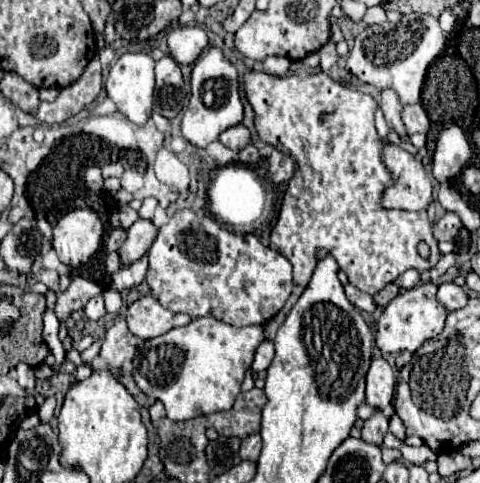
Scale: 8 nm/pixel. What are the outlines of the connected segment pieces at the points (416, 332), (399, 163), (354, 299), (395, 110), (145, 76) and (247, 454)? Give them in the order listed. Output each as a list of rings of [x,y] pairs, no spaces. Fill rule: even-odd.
[[[432,282],[418,284],[390,300],[390,304],[384,308],[376,324],[376,346],[382,354],[392,354],[400,350],[416,352],[422,346],[422,342],[426,342],[428,338],[436,338],[440,334],[448,312],[436,300],[436,290],[438,286]]]
[[[396,144],[384,146],[384,164],[396,178],[396,184],[384,192],[384,208],[426,210],[432,204],[432,182],[414,154]]]
[[[344,284],[344,294],[346,298],[360,310],[366,310],[366,312],[372,312],[376,306],[372,302],[372,296],[370,294],[364,294],[362,290],[356,290],[352,284]]]
[[[384,90],[384,94],[380,94],[380,108],[384,112],[388,128],[394,130],[398,136],[406,136],[406,128],[404,128],[404,124],[400,120],[402,104],[396,98],[396,94],[392,94],[392,90]]]
[[[144,52],[122,54],[116,64],[110,68],[106,80],[106,92],[116,102],[118,112],[138,126],[144,126],[152,114],[152,96],[154,96],[154,60]]]
[[[258,434],[248,436],[246,440],[242,440],[242,446],[240,446],[240,458],[242,458],[242,460],[256,462],[258,456],[260,456],[260,448],[262,448],[260,436],[258,436]]]

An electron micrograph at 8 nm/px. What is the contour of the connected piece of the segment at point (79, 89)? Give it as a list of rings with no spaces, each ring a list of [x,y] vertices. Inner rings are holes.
[[[92,58],[82,76],[60,90],[58,98],[54,102],[42,102],[38,106],[36,118],[46,124],[60,124],[74,114],[78,114],[82,108],[86,108],[102,90],[102,68],[98,58]]]

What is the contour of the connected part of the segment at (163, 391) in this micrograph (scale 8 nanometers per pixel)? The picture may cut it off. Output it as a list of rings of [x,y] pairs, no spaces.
[[[212,316],[194,318],[188,326],[172,328],[140,344],[132,360],[132,376],[148,398],[160,400],[166,406],[166,414],[174,422],[230,410],[240,394],[244,370],[252,364],[254,350],[262,340],[262,326],[234,328]]]

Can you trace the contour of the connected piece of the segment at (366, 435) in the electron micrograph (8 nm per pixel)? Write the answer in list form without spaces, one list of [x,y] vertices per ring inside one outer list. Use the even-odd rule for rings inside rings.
[[[376,412],[372,418],[368,418],[362,426],[362,440],[368,444],[382,446],[384,434],[388,432],[388,420],[382,412]]]

